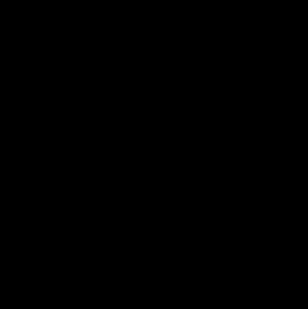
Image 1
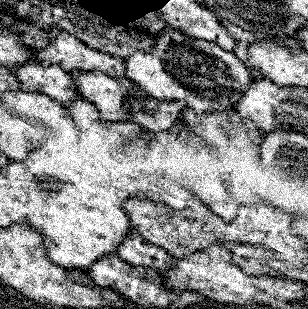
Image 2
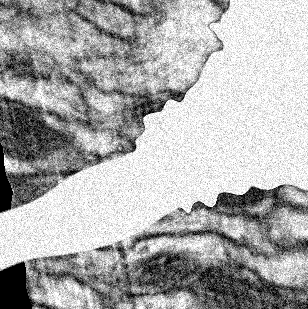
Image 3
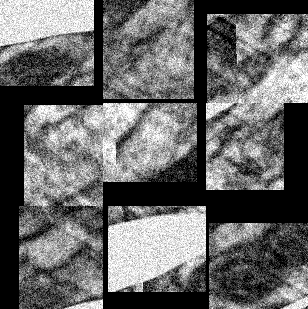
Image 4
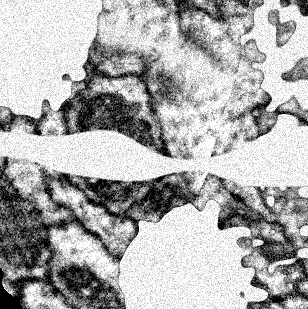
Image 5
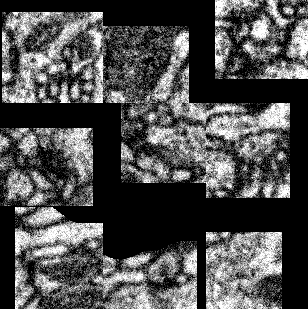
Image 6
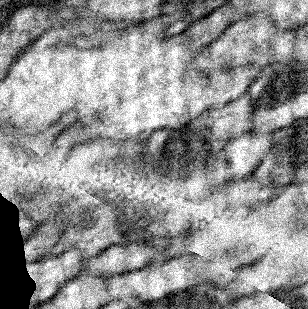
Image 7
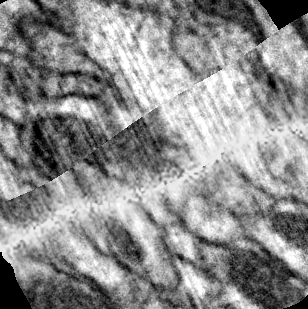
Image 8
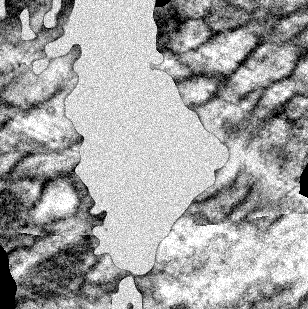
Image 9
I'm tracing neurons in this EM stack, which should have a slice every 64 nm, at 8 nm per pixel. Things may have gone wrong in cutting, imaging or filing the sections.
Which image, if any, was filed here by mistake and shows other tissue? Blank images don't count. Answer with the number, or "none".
6

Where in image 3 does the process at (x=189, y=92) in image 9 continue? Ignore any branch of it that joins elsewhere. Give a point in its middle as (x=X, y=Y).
(x=285, y=225)

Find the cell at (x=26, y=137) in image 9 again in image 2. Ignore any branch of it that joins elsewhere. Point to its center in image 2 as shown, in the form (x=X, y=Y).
(x=207, y=78)

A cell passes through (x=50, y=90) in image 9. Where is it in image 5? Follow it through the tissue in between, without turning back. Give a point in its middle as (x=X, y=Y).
(x=41, y=298)

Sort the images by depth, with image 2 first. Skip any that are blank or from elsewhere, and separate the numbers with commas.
2, 4, 3, 5, 8, 7, 9

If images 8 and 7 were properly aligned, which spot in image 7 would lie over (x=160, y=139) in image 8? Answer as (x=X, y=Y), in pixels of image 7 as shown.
(x=136, y=149)

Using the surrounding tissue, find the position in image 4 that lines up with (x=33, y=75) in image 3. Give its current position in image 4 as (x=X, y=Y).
(x=150, y=37)

